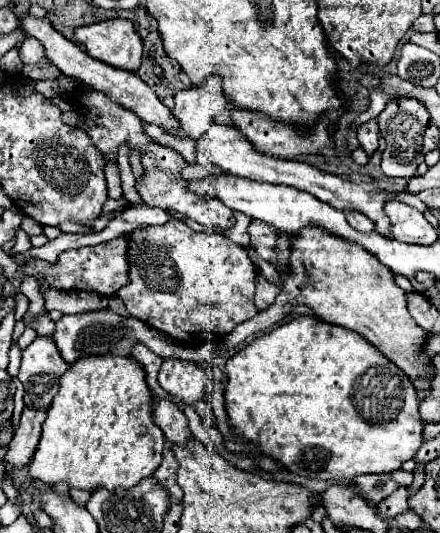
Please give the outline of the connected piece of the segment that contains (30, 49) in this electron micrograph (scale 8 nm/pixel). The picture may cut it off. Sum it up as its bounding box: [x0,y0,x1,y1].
[18,38,48,64]

